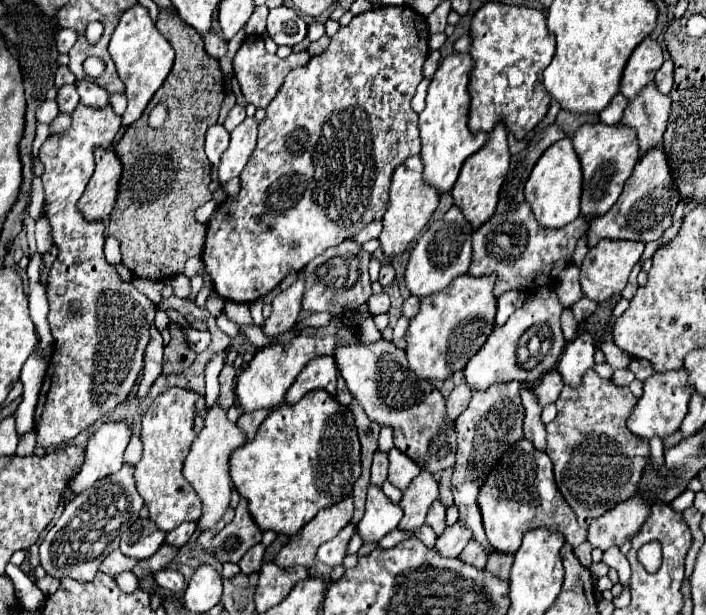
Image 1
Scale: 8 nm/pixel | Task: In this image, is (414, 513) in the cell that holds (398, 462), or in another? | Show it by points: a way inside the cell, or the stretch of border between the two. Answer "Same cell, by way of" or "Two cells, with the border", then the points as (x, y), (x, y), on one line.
Two cells, with the border (402, 491), (405, 491), (409, 487), (409, 484), (421, 473), (422, 469)

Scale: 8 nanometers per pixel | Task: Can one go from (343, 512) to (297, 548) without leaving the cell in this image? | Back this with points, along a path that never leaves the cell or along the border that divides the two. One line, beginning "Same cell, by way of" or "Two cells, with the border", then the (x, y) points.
Same cell, by way of (319, 524)

